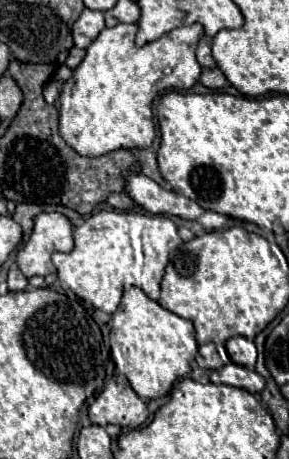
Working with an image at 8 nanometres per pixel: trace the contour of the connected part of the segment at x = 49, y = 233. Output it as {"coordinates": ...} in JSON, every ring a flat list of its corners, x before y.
{"coordinates":[[41,213,27,245,17,253,17,265,25,277,55,273,51,255,55,251,69,253,73,249,73,227,61,213]]}

